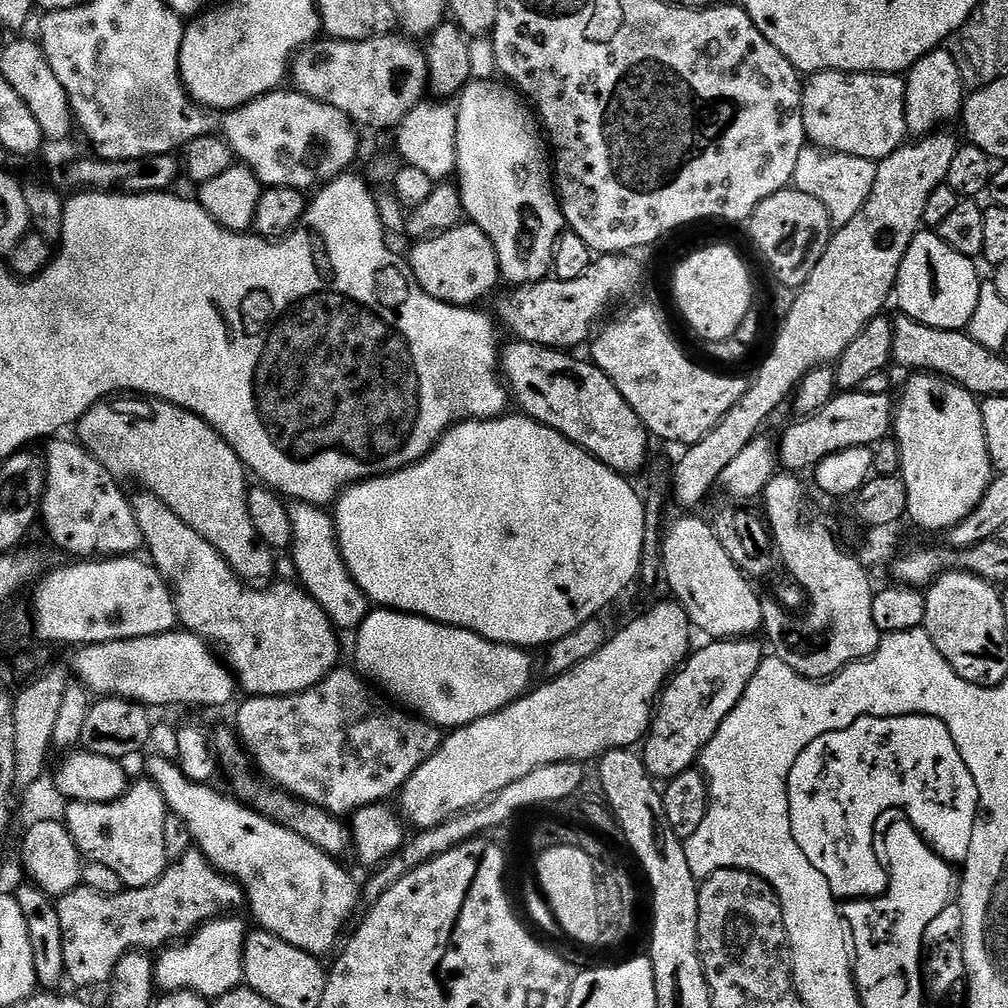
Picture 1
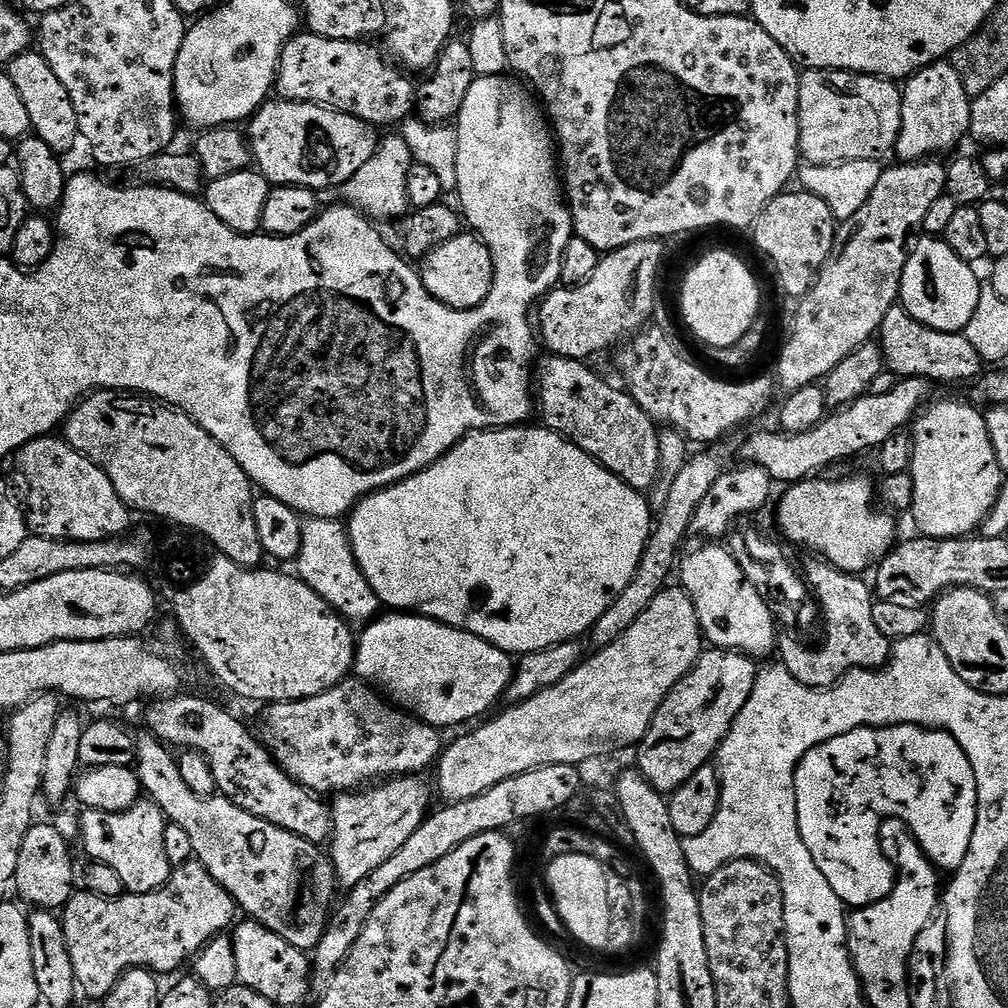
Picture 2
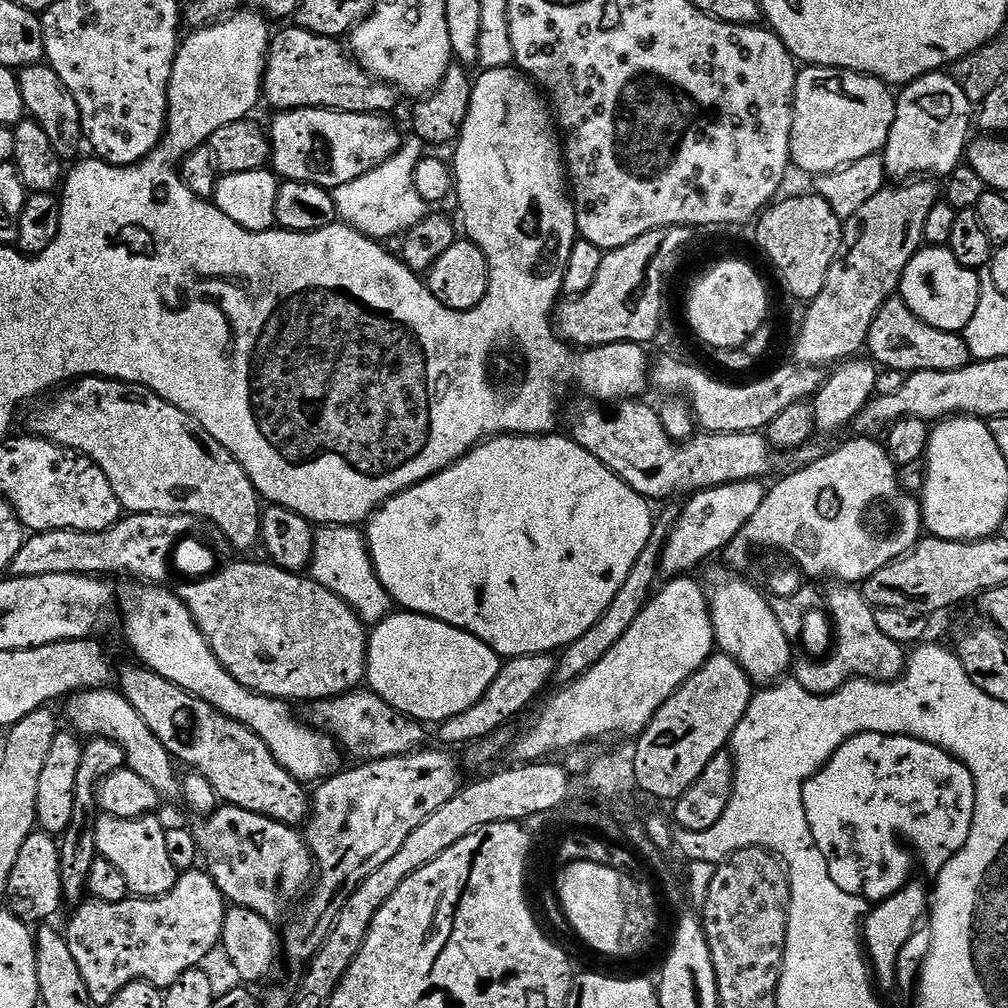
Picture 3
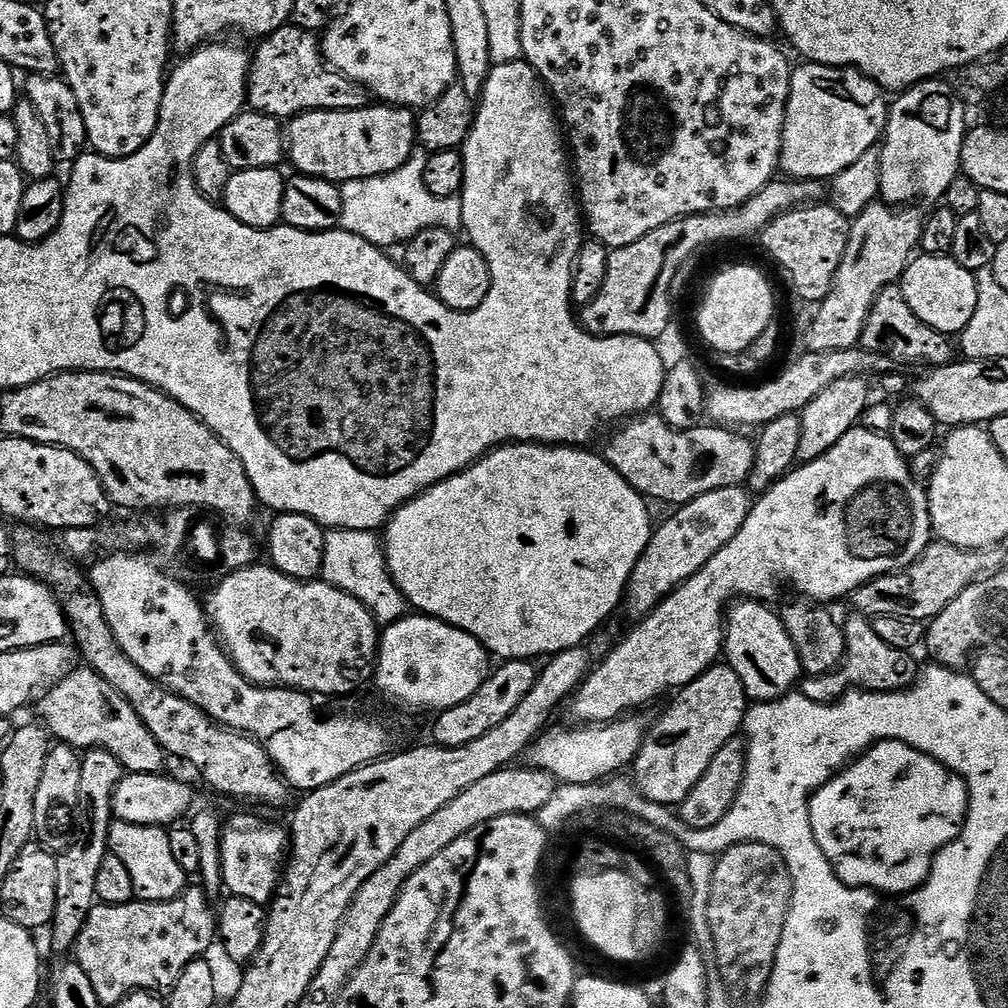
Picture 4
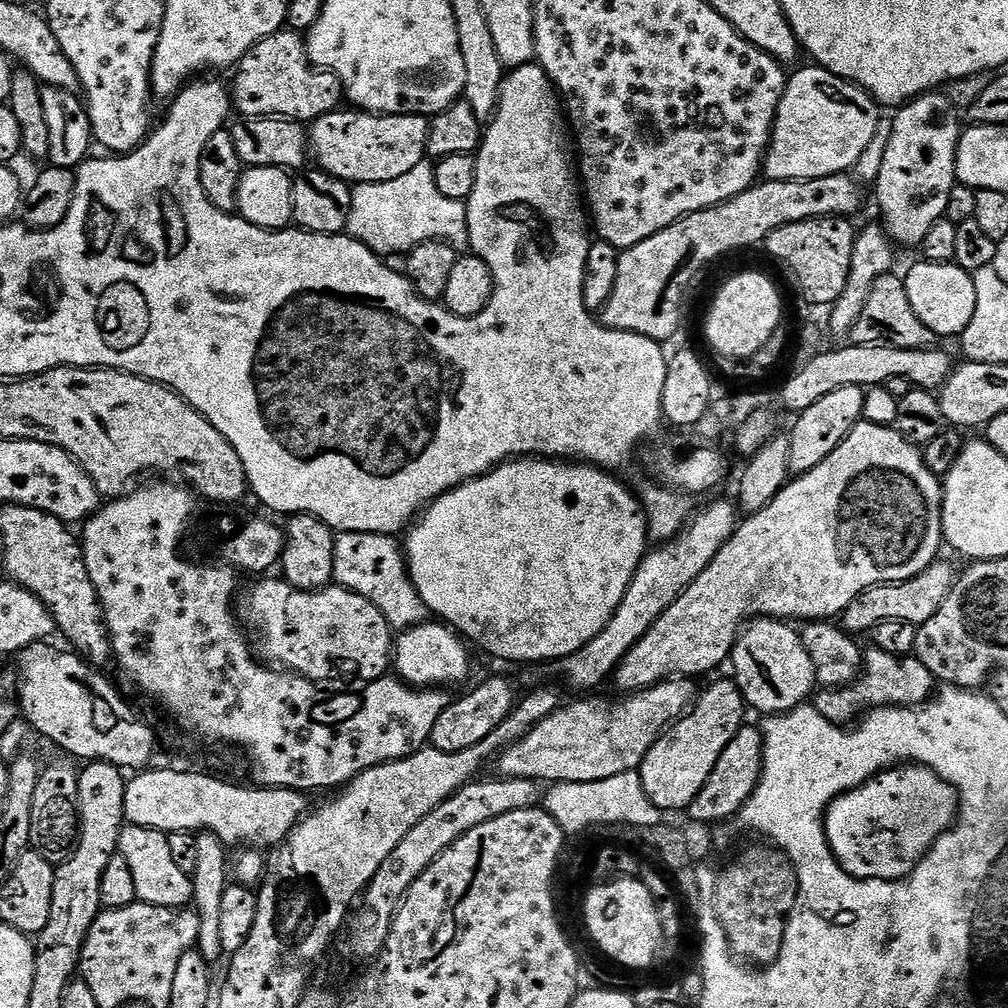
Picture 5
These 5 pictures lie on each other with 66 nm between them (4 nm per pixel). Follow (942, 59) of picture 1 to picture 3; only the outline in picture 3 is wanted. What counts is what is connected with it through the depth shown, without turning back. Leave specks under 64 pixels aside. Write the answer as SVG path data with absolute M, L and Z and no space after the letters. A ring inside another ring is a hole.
M941 70L939 72L931 72L926 74L922 78L918 78L912 84L903 85L902 91L896 96L896 113L894 114L894 126L890 128L890 138L886 142L886 146L883 150L883 158L885 164L885 170L887 172L887 179L892 182L911 182L917 178L937 178L936 176L942 176L942 178L948 178L956 168L961 166L962 161L966 156L966 149L970 143L970 136L968 131L971 130L972 124L974 128L974 106L966 98L966 94L962 94L962 86L958 86L958 82L947 71Z

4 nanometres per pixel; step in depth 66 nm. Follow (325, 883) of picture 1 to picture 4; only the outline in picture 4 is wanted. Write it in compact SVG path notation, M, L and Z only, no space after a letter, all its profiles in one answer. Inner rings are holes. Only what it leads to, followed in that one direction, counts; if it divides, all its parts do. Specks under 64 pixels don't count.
M77 666L69 676L62 678L62 682L44 693L38 701L38 707L39 719L59 743L69 744L77 750L106 750L114 754L118 762L122 762L125 773L150 774L159 773L163 769L160 767L166 761L165 750L154 734L146 730L142 718L134 714L134 706L130 706L130 702L126 702L122 694L110 686L110 682L103 680L87 666ZM236 816L223 825L220 838L221 872L223 887L238 898L246 898L250 902L264 906L276 895L282 880L282 865L286 860L286 849L290 840L280 828L272 824L263 824L252 816Z

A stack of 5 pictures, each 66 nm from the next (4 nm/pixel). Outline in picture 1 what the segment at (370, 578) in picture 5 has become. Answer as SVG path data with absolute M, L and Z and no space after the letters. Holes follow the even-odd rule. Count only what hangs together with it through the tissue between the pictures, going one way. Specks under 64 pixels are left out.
M293 500L287 507L292 531L290 549L292 560L288 554L277 555L275 575L284 582L297 580L299 587L311 594L314 602L318 602L318 606L322 606L333 628L341 633L355 633L369 614L370 601L368 595L354 582L348 563L342 558L340 545L336 542L336 526L333 517L329 513L327 516L324 513L327 511L323 507L307 504L301 500Z

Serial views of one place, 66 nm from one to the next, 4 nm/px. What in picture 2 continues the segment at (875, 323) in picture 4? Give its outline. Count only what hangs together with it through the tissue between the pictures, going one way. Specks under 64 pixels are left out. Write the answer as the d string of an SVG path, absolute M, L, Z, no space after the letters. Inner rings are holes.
M897 306L882 318L878 343L887 371L897 378L917 376L940 384L964 384L975 381L982 372L982 361L978 350L970 346L963 332L942 332L939 328L918 322L903 306Z

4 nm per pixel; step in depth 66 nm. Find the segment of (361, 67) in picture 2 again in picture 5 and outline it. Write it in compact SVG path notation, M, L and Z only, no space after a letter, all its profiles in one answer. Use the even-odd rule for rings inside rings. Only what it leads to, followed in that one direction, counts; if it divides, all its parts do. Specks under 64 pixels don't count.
M281 30L262 38L235 65L236 77L230 80L232 106L241 117L259 120L261 116L275 116L281 120L311 122L337 111L345 99L342 82L332 72L317 70L308 57L308 46L305 37L295 30Z

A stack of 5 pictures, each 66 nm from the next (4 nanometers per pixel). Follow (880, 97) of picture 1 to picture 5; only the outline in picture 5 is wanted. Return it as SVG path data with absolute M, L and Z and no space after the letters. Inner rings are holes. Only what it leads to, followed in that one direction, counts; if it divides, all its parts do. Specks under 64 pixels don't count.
M797 67L797 72L787 77L784 93L776 111L776 121L772 127L772 140L768 144L767 152L764 153L762 172L767 179L809 180L826 178L830 174L855 169L882 119L881 105L873 100L866 89L835 76L833 72L827 72L824 68L811 67Z

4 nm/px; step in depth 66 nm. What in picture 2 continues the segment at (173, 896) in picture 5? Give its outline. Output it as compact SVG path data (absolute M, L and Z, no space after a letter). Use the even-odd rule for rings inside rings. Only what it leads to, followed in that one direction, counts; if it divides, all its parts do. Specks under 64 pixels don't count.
M141 799L125 812L83 813L80 820L80 836L88 851L88 860L110 866L122 878L122 886L128 894L150 894L158 890L172 877L173 866L166 858L166 846L162 842L166 817L163 810L151 799Z

